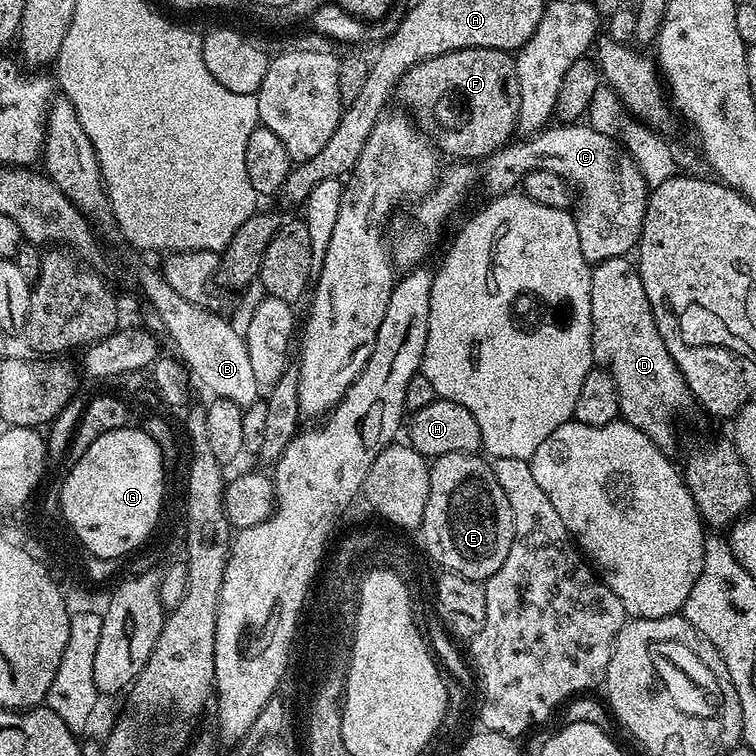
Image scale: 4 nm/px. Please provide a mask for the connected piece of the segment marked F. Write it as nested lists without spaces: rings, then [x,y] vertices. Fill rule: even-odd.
[[[463,48],[462,50],[454,50],[446,54],[438,54],[429,60],[422,60],[410,70],[406,70],[400,94],[401,102],[408,106],[409,109],[407,108],[407,111],[410,113],[412,119],[416,121],[420,131],[427,134],[432,143],[436,145],[437,149],[445,157],[456,156],[452,158],[460,162],[483,161],[485,158],[491,156],[493,152],[498,152],[501,148],[505,147],[513,139],[516,132],[516,119],[518,118],[518,74],[516,73],[516,62],[513,53],[510,52],[503,52],[497,48]]]

